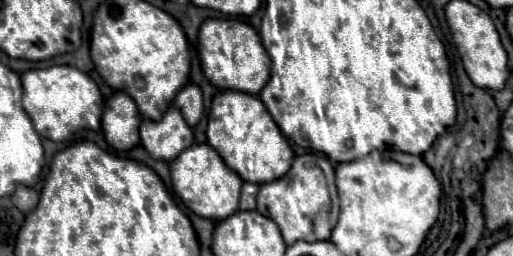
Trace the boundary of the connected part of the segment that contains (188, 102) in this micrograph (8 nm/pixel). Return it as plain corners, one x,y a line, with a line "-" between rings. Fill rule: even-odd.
187,83
177,95
173,105
183,113
183,117
187,117
187,123
191,127
197,125
197,121
201,119
203,113
203,97
201,97
201,89
195,83

